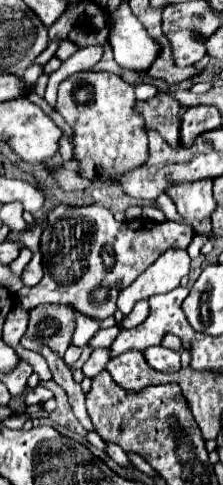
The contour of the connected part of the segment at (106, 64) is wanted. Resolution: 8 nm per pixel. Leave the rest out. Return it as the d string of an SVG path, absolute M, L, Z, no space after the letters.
M106 45L106 51L104 51L104 57L100 59L98 65L92 67L92 71L114 71L116 75L120 75L120 67L116 65L116 61L112 59L112 47Z

